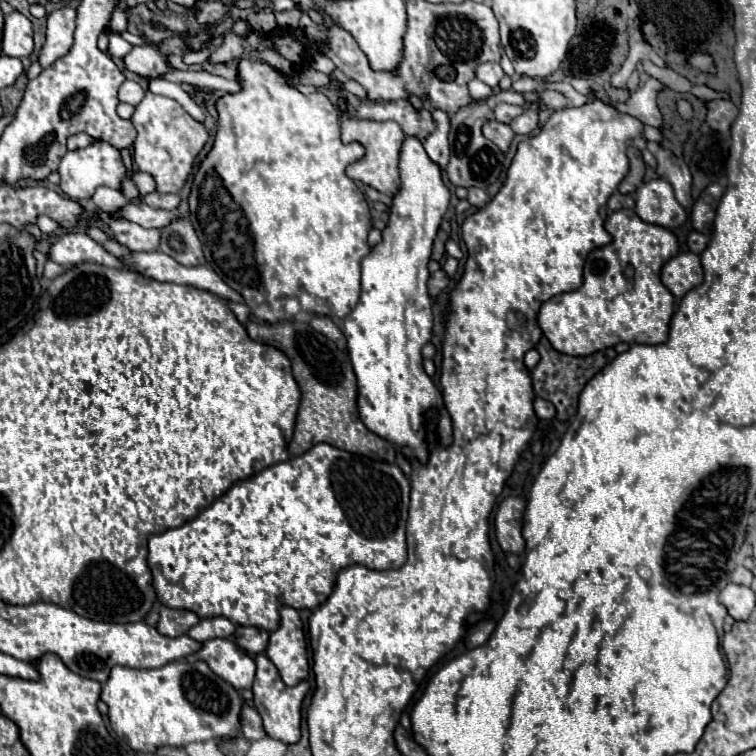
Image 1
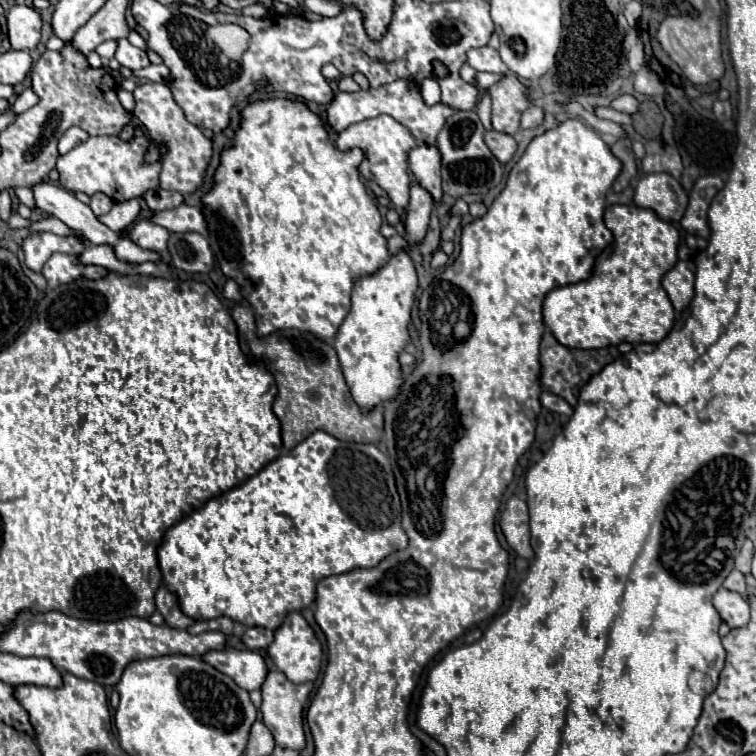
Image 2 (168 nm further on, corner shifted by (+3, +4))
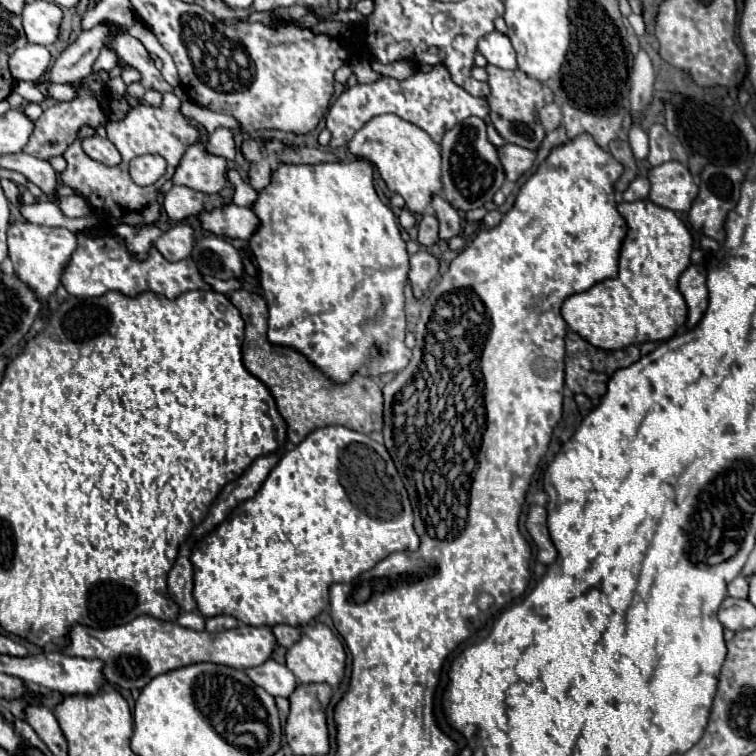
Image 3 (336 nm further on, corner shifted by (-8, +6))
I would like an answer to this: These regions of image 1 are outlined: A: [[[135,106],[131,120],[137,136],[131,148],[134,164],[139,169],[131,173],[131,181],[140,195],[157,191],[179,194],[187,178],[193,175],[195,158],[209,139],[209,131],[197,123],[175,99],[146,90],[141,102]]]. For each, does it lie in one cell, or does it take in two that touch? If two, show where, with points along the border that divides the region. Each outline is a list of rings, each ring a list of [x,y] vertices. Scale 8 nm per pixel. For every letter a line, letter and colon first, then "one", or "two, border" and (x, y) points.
A: two, border (139, 170), (146, 171), (154, 179), (156, 190)

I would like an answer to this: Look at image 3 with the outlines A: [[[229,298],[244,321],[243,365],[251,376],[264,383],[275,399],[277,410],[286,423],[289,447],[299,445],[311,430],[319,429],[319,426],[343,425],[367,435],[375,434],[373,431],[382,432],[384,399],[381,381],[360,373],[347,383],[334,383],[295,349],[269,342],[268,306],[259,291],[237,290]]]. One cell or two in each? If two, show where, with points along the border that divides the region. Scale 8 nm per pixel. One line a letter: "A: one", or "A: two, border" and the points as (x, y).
A: one

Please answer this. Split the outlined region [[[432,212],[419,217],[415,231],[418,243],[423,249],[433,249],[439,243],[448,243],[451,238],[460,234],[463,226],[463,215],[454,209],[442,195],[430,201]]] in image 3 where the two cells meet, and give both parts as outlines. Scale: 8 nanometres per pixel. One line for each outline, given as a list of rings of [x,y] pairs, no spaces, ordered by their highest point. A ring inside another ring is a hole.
[[[442,195],[433,197],[430,209],[439,220],[438,235],[441,242],[448,243],[451,238],[460,234],[463,226],[463,215],[454,209]]]
[[[428,212],[419,217],[418,224],[415,227],[415,231],[418,230],[419,236],[416,235],[416,239],[423,249],[433,249],[441,243],[438,235],[439,220],[436,220],[434,213]]]

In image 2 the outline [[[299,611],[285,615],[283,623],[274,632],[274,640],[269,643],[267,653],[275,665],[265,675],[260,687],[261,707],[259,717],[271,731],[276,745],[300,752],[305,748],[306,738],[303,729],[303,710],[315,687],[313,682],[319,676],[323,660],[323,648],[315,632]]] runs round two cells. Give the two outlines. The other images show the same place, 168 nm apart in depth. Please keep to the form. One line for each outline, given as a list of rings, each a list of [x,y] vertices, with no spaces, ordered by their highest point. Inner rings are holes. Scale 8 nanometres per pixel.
[[[292,611],[285,615],[283,623],[274,632],[274,640],[269,643],[267,653],[275,668],[278,668],[291,683],[299,684],[314,682],[321,671],[323,648],[315,632],[299,611]]]
[[[278,668],[269,669],[265,675],[264,683],[260,687],[261,707],[258,709],[259,717],[266,728],[271,731],[276,745],[300,752],[305,748],[306,738],[303,729],[303,710],[308,704],[308,698],[315,685],[313,682],[291,683]]]

